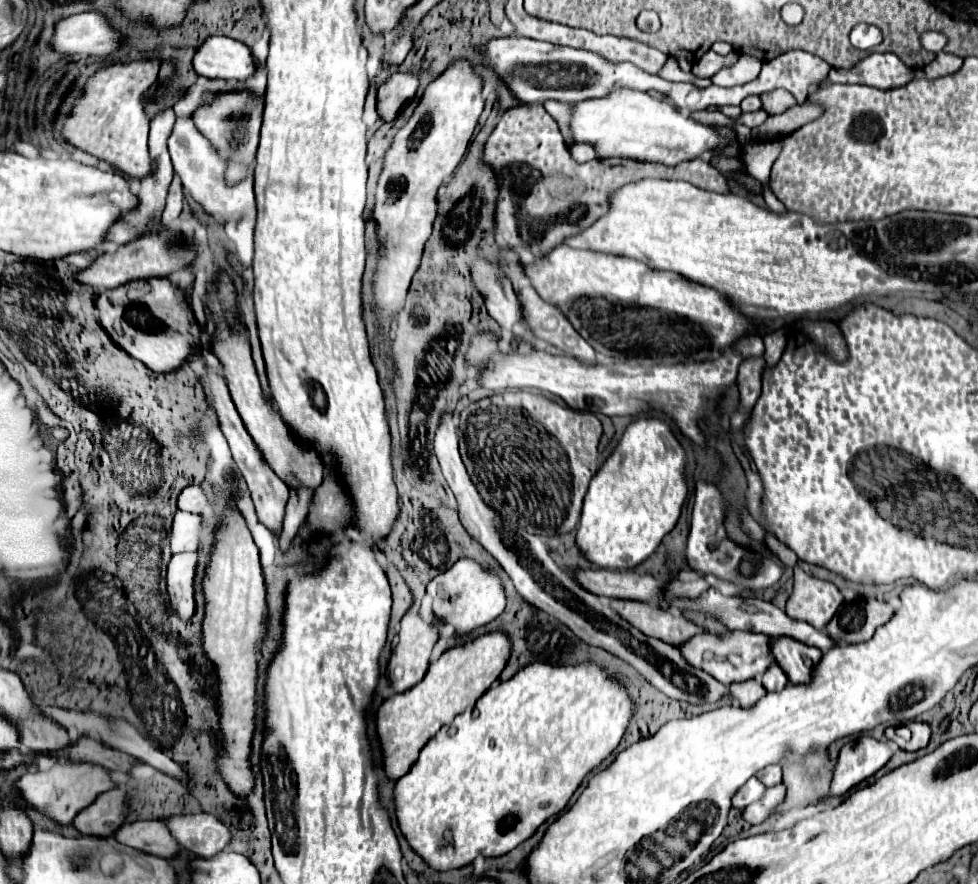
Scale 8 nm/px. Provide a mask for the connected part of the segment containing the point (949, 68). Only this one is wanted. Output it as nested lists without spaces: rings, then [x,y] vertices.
[[[938,52],[936,60],[932,64],[928,64],[926,68],[922,68],[922,72],[926,72],[926,80],[936,80],[936,78],[942,78],[946,74],[954,74],[960,68],[962,68],[962,58],[958,58],[954,54]]]

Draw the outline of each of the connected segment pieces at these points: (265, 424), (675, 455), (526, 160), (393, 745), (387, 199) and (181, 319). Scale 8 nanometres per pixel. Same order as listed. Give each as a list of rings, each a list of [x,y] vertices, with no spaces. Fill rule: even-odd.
[[[220,274],[218,294],[212,300],[212,316],[214,316],[216,324],[218,324],[220,316],[226,316],[228,328],[230,328],[230,336],[226,340],[218,340],[216,334],[214,334],[212,352],[218,356],[220,364],[224,366],[224,374],[226,374],[226,382],[228,382],[228,388],[230,388],[230,396],[232,396],[232,400],[234,400],[240,416],[242,416],[242,422],[246,422],[246,430],[250,432],[250,436],[254,436],[254,442],[258,444],[258,448],[262,448],[262,452],[266,452],[266,460],[270,460],[274,464],[274,472],[278,472],[278,476],[288,486],[316,488],[316,486],[320,486],[322,474],[324,474],[322,458],[320,458],[320,454],[316,450],[308,450],[308,448],[300,446],[294,440],[294,436],[290,434],[290,430],[284,426],[280,416],[262,398],[260,380],[258,380],[258,374],[256,374],[256,368],[254,368],[254,360],[252,360],[252,354],[250,354],[248,334],[246,334],[246,330],[238,322],[238,312],[236,312],[236,306],[234,306],[234,298],[236,298],[236,290],[234,290],[230,278],[226,274]]]
[[[642,414],[628,424],[622,440],[590,482],[590,490],[584,498],[582,520],[578,526],[578,546],[582,548],[582,552],[586,552],[586,558],[600,568],[634,568],[648,556],[652,556],[662,538],[676,526],[686,498],[686,452],[682,444],[664,418]]]
[[[540,102],[514,106],[504,112],[498,126],[490,134],[484,160],[498,168],[502,176],[502,192],[498,200],[496,240],[502,248],[522,246],[536,258],[544,258],[550,250],[568,238],[582,234],[600,216],[610,210],[612,194],[624,184],[644,178],[686,180],[698,188],[712,192],[728,192],[724,176],[708,160],[690,160],[674,168],[664,164],[642,164],[636,160],[592,160],[576,162],[562,142],[556,120]],[[518,216],[540,222],[518,222]]]
[[[506,632],[482,634],[482,636],[478,636],[478,638],[474,638],[474,640],[466,642],[466,644],[448,648],[436,662],[430,664],[430,668],[428,668],[422,682],[418,682],[414,688],[410,688],[406,692],[394,694],[388,700],[384,700],[384,704],[381,704],[377,712],[374,713],[376,735],[382,752],[381,765],[384,773],[388,774],[390,778],[396,778],[396,780],[404,776],[414,762],[418,760],[418,754],[424,748],[424,744],[444,724],[450,724],[454,720],[454,714],[464,712],[466,706],[474,706],[478,696],[482,696],[492,686],[492,682],[496,682],[500,678],[502,670],[506,668],[506,662],[510,658],[510,654],[512,654],[512,640],[510,640],[510,636]]]
[[[458,58],[426,88],[414,114],[410,116],[406,126],[396,134],[386,154],[384,170],[380,174],[378,188],[376,188],[376,208],[374,208],[374,220],[378,222],[378,236],[384,242],[384,250],[380,254],[378,270],[374,276],[374,296],[378,308],[376,312],[384,330],[390,330],[394,326],[394,316],[400,312],[412,274],[418,270],[424,242],[432,234],[432,222],[436,218],[436,192],[442,186],[444,178],[448,178],[466,156],[470,138],[478,126],[478,118],[482,112],[484,112],[482,78],[476,74],[468,58]]]
[[[168,278],[134,282],[126,284],[126,288],[102,292],[96,306],[100,310],[100,324],[110,338],[152,372],[176,372],[194,356],[194,352],[198,352],[198,340],[190,334],[192,310],[186,294]]]

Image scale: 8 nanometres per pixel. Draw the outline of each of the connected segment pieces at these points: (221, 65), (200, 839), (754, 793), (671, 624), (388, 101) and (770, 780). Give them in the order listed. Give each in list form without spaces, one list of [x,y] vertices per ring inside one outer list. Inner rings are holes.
[[[212,36],[198,48],[194,70],[206,78],[244,82],[256,74],[256,60],[246,44],[228,36]]]
[[[214,814],[170,816],[166,822],[178,844],[202,858],[212,858],[230,850],[232,830]]]
[[[750,778],[744,788],[740,788],[736,794],[734,794],[734,808],[744,808],[752,802],[758,802],[766,792],[766,786],[758,780],[758,778]]]
[[[612,600],[612,608],[620,616],[626,616],[626,620],[630,620],[630,624],[634,624],[640,632],[646,632],[648,636],[658,636],[660,640],[666,640],[674,646],[682,646],[692,636],[706,632],[702,626],[686,620],[682,614],[674,614],[646,602]]]
[[[394,72],[386,84],[378,90],[378,112],[384,120],[394,120],[406,102],[416,96],[418,74],[414,72]]]
[[[774,764],[770,768],[764,768],[762,772],[758,772],[758,778],[766,784],[766,786],[776,786],[782,782],[782,766]]]

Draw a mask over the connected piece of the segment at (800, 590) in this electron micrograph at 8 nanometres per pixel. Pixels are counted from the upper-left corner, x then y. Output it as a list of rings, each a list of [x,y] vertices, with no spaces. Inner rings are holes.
[[[798,566],[794,568],[794,574],[796,590],[786,602],[786,614],[824,630],[844,600],[840,590],[832,582],[804,574]]]

